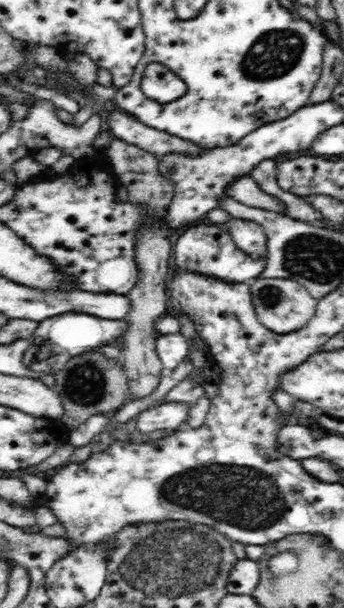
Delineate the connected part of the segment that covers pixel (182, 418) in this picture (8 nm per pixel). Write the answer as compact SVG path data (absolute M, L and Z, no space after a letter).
M163 402L155 407L148 407L135 417L135 426L140 433L154 430L176 430L188 424L189 404L178 402Z

